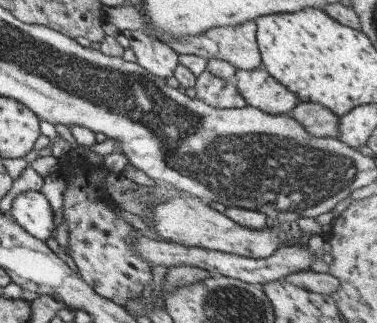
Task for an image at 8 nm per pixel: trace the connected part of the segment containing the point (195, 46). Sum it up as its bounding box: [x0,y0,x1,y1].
[158,20,261,70]

